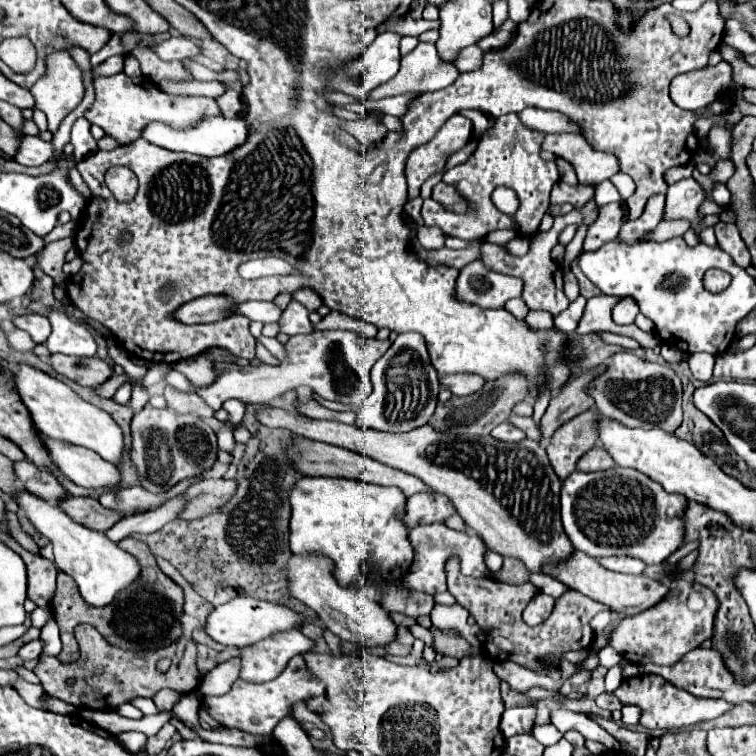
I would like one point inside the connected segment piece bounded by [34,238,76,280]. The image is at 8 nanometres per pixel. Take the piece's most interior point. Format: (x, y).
(50, 259)

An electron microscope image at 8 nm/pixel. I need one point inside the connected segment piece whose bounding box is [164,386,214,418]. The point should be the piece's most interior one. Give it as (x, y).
(181, 402)

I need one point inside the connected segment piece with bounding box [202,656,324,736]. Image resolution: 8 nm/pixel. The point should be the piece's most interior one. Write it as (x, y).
(256, 708)

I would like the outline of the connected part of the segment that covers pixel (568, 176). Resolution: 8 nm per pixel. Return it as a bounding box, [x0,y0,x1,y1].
[556,158,578,186]

